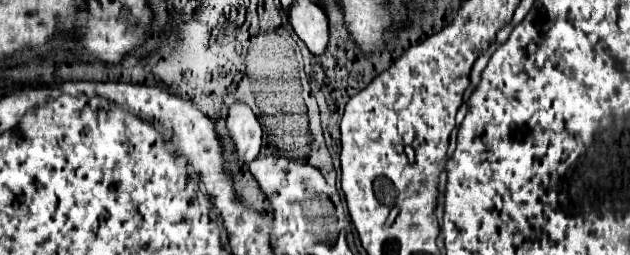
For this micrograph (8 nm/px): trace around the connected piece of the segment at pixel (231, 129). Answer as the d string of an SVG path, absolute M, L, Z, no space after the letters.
M236 102L230 106L226 128L230 134L230 140L236 146L236 156L240 164L250 164L262 146L262 128L254 112L248 104Z

